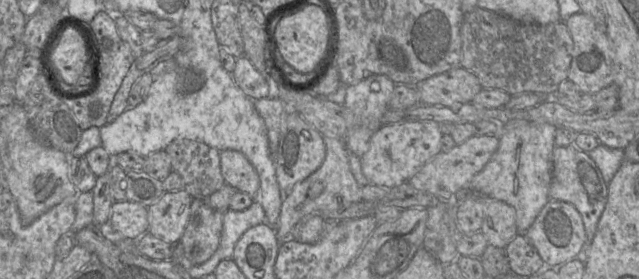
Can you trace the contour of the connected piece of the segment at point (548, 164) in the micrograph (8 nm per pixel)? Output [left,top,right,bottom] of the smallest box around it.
[466,121,557,234]

